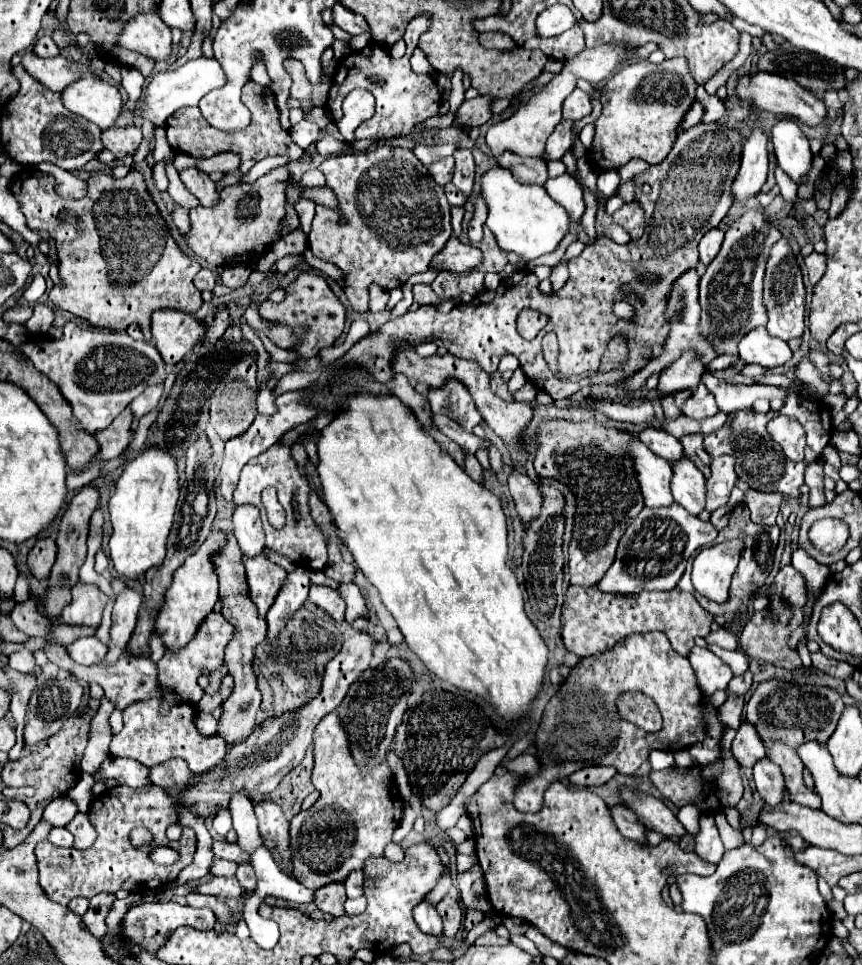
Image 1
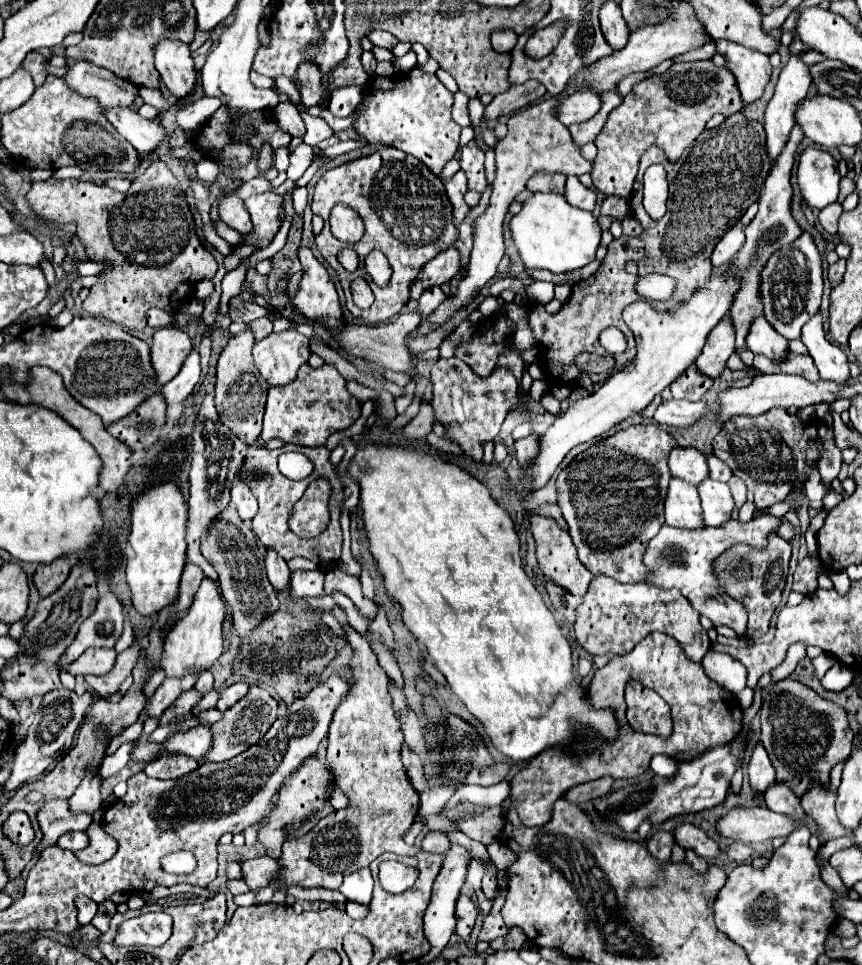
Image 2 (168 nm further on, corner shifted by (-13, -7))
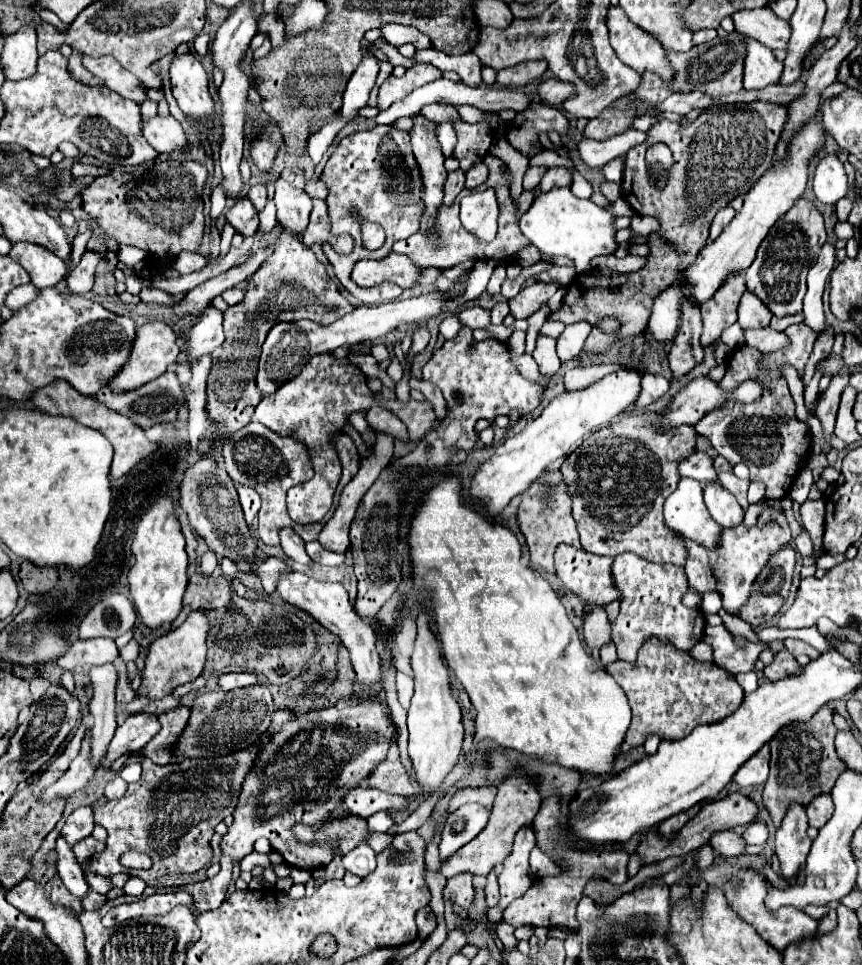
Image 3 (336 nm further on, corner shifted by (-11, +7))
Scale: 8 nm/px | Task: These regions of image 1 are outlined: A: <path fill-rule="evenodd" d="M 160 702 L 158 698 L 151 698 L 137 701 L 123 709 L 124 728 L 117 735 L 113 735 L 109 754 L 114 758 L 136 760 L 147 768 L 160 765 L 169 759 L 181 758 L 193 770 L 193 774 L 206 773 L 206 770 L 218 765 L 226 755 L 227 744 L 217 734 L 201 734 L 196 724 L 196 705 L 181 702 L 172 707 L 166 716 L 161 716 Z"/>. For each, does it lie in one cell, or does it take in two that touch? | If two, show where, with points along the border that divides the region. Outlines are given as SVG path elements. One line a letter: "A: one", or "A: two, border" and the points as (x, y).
A: one

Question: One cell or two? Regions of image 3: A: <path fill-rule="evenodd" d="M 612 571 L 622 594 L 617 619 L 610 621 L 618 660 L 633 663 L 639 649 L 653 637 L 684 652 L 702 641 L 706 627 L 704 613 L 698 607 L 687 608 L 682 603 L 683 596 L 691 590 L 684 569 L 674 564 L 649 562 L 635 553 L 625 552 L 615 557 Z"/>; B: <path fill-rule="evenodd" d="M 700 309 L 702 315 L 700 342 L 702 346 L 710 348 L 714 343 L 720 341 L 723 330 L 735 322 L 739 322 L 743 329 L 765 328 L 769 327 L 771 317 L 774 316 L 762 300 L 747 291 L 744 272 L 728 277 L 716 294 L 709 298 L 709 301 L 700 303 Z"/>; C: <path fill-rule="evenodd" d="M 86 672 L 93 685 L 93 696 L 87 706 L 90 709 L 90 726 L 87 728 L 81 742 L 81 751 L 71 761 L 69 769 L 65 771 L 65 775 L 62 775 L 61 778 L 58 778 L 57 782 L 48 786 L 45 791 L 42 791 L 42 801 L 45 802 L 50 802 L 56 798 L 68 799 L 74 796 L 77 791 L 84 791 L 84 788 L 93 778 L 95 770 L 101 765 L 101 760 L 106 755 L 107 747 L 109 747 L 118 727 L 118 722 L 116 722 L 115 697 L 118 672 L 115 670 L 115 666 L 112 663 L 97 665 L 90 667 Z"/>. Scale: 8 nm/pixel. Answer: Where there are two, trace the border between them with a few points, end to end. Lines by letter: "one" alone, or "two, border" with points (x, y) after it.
A: one
B: two, border (746, 290), (739, 300), (737, 321)
C: two, border (90, 726), (89, 758), (96, 767)

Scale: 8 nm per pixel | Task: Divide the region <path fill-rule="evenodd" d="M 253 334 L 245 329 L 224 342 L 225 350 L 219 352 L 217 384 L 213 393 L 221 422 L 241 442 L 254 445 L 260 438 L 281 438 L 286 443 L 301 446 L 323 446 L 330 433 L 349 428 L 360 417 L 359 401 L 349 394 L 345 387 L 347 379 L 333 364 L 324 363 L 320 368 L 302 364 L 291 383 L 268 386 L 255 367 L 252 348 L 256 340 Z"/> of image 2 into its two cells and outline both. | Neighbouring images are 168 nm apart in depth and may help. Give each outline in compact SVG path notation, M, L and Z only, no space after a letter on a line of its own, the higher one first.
M245 329L232 335L224 342L225 350L220 350L216 368L214 403L221 422L233 432L241 442L248 445L257 444L261 437L268 385L262 379L259 369L255 367L252 348L256 343L253 331Z
M305 363L291 383L269 386L260 438L281 438L286 443L308 447L325 445L330 433L349 428L361 414L359 401L345 387L346 380L333 364L311 368Z

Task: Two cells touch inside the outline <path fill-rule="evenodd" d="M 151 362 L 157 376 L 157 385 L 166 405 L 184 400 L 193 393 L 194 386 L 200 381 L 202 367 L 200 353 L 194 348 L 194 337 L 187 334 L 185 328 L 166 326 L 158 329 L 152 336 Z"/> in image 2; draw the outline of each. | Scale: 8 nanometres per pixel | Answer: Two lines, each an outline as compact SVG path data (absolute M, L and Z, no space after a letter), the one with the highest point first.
M166 326L152 336L151 362L157 376L158 387L164 386L179 373L185 359L194 349L194 337L185 328Z
M194 348L189 357L185 359L177 376L160 387L160 393L166 405L183 403L187 396L193 393L194 386L200 381L201 370L200 353L197 348Z

